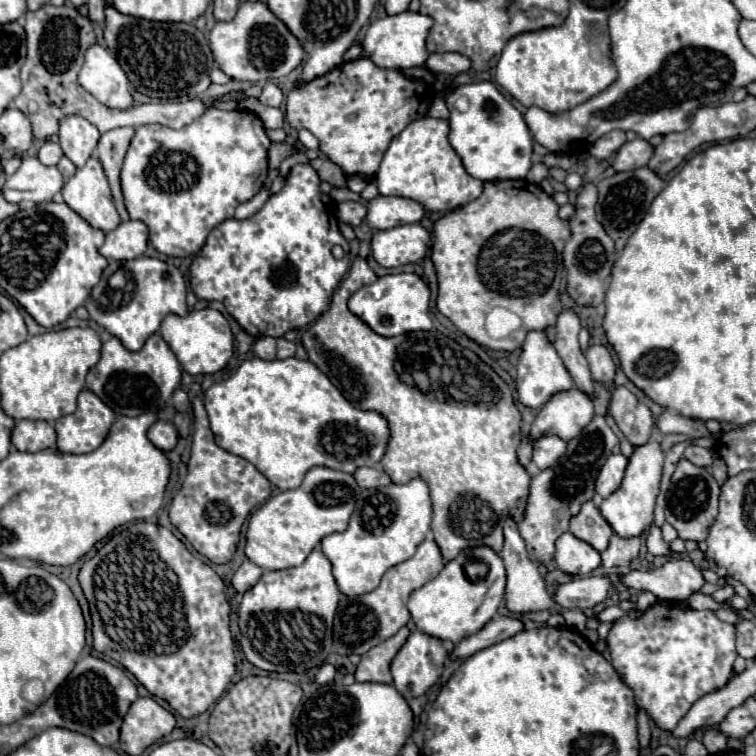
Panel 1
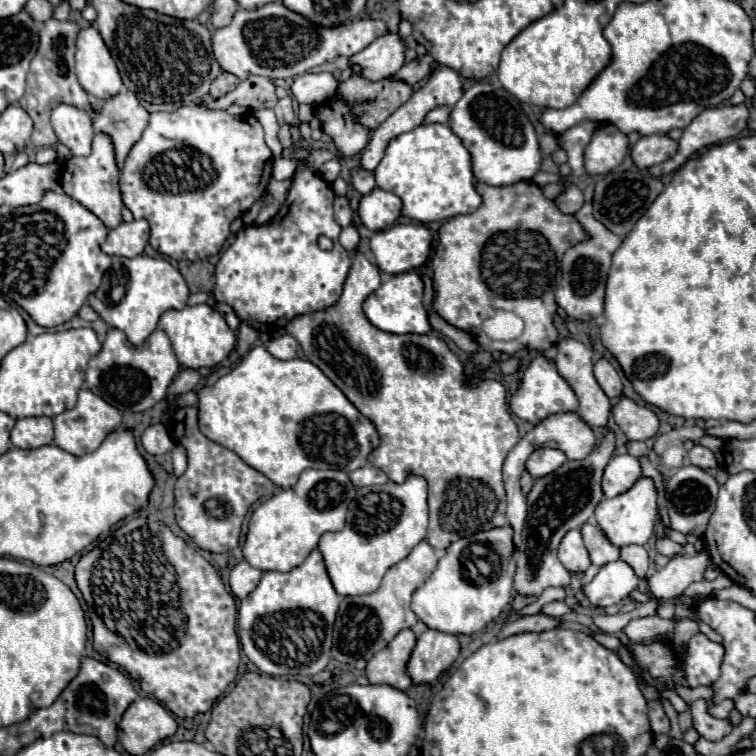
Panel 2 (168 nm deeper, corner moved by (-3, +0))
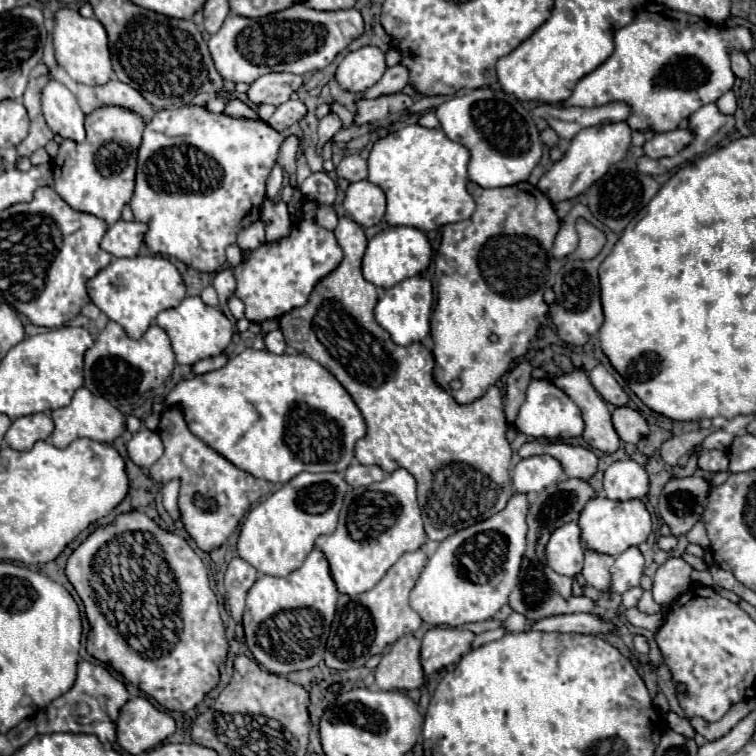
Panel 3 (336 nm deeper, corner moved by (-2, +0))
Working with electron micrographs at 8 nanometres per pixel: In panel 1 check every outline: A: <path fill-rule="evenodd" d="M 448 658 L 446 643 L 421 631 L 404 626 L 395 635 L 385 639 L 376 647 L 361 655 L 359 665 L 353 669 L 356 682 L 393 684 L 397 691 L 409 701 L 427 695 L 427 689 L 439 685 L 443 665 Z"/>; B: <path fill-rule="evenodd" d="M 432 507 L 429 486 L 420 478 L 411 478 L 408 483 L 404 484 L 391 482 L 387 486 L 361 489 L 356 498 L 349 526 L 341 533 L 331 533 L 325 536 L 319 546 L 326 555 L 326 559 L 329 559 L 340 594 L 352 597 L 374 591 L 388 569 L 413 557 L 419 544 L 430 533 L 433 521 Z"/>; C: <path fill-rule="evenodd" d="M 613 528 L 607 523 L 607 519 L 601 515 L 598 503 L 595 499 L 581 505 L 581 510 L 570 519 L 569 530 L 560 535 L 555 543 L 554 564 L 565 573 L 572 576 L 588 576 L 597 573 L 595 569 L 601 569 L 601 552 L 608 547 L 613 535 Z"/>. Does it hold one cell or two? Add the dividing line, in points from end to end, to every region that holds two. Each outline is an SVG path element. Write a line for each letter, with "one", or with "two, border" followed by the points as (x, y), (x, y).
A: two, border (411, 629), (404, 643), (390, 660), (389, 671), (392, 683)
B: one
C: two, border (568, 532), (588, 542), (600, 552)

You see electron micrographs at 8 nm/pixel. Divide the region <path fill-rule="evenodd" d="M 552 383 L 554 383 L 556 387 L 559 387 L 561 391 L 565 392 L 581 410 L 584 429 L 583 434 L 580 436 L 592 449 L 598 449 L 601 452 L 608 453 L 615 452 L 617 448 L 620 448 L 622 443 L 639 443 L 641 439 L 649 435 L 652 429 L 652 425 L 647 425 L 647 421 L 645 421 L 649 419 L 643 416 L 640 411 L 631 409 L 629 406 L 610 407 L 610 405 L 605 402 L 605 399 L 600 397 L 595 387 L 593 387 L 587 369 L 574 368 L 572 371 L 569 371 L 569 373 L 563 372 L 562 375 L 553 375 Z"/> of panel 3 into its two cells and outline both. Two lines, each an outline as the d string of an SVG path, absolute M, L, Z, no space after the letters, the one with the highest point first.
M574 368L572 371L569 371L569 373L563 372L562 375L553 375L552 383L554 383L556 387L559 387L561 391L565 392L581 410L584 429L583 434L580 436L589 447L608 453L615 452L617 448L620 448L622 439L617 435L617 431L615 431L615 427L612 423L611 407L605 402L603 397L600 397L595 387L593 387L587 369Z
M629 406L611 407L612 423L622 439L622 443L636 444L649 435L652 425L647 425L647 417Z

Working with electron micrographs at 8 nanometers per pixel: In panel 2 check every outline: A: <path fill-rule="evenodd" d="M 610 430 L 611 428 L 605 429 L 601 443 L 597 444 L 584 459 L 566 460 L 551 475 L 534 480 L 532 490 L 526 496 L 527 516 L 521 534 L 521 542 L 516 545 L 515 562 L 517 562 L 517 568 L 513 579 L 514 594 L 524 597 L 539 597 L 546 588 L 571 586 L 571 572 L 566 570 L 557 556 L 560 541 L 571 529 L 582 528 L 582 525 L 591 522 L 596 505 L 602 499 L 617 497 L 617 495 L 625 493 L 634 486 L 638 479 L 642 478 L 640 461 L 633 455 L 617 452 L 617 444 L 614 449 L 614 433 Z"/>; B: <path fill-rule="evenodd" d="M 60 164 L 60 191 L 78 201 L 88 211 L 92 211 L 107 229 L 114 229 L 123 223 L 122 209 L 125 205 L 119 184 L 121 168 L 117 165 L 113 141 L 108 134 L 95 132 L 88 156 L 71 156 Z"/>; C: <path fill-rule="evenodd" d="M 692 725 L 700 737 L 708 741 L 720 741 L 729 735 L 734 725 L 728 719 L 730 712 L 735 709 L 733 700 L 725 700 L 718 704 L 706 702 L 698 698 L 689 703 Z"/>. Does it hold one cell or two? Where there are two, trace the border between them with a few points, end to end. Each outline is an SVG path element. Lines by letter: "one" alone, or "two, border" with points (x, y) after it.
A: two, border (617, 452), (603, 468), (600, 486), (605, 497)
B: one
C: two, border (710, 703), (708, 710), (714, 716), (717, 718), (727, 718)

